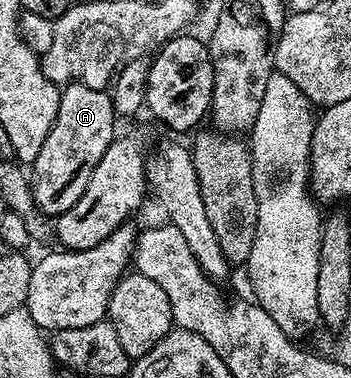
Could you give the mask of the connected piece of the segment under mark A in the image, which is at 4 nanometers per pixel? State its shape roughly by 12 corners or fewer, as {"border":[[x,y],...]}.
{"border":[[63,86],[30,165],[49,219],[82,199],[117,136],[105,90]]}

